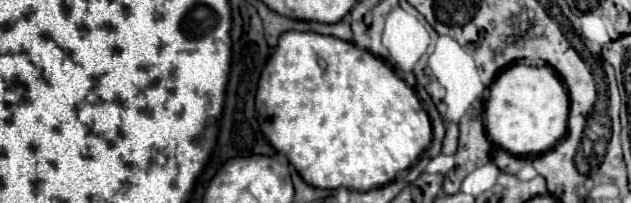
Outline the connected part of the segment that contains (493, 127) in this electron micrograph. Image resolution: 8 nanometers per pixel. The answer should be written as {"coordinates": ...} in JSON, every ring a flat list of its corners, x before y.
{"coordinates":[[512,64,498,74,486,102,488,138,512,156,538,156,554,148,568,128,568,92,552,66]]}

